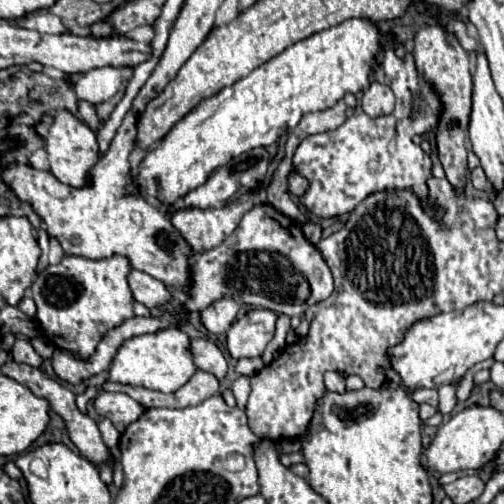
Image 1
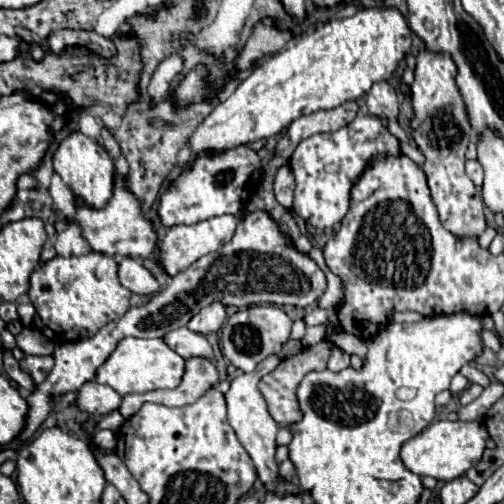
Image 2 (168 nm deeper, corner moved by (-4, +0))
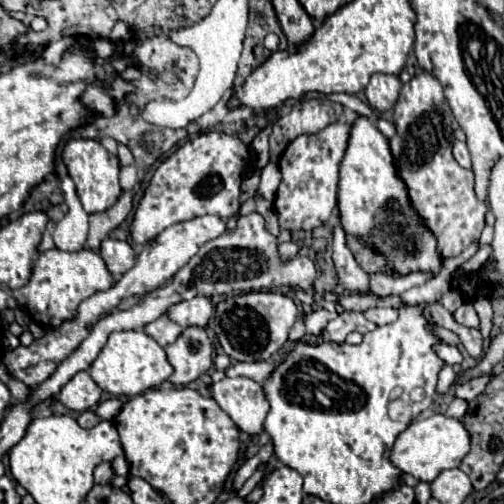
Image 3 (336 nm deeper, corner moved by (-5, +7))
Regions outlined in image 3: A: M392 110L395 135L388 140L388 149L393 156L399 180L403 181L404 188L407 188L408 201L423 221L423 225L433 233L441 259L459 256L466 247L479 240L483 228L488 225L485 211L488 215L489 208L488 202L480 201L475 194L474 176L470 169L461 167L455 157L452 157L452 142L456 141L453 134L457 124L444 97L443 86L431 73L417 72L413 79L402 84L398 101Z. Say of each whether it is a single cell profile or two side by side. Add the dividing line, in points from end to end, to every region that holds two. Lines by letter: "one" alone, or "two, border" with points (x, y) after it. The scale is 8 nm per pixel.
A: one

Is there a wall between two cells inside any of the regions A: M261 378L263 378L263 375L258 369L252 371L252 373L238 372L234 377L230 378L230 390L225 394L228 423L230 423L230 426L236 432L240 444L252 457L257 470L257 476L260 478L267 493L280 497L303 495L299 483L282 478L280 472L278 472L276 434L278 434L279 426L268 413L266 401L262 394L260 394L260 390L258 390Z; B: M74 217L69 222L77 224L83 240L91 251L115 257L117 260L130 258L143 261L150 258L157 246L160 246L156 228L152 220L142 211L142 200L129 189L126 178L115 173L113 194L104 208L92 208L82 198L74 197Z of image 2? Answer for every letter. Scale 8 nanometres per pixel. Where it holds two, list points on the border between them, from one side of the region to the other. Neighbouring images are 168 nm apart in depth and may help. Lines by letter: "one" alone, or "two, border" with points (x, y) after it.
A: one
B: one

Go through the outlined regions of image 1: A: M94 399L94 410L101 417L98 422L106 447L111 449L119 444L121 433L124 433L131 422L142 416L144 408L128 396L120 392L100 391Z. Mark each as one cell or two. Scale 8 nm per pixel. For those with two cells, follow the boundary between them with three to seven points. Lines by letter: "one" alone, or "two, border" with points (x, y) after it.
A: two, border (103, 418), (107, 417), (120, 433)

